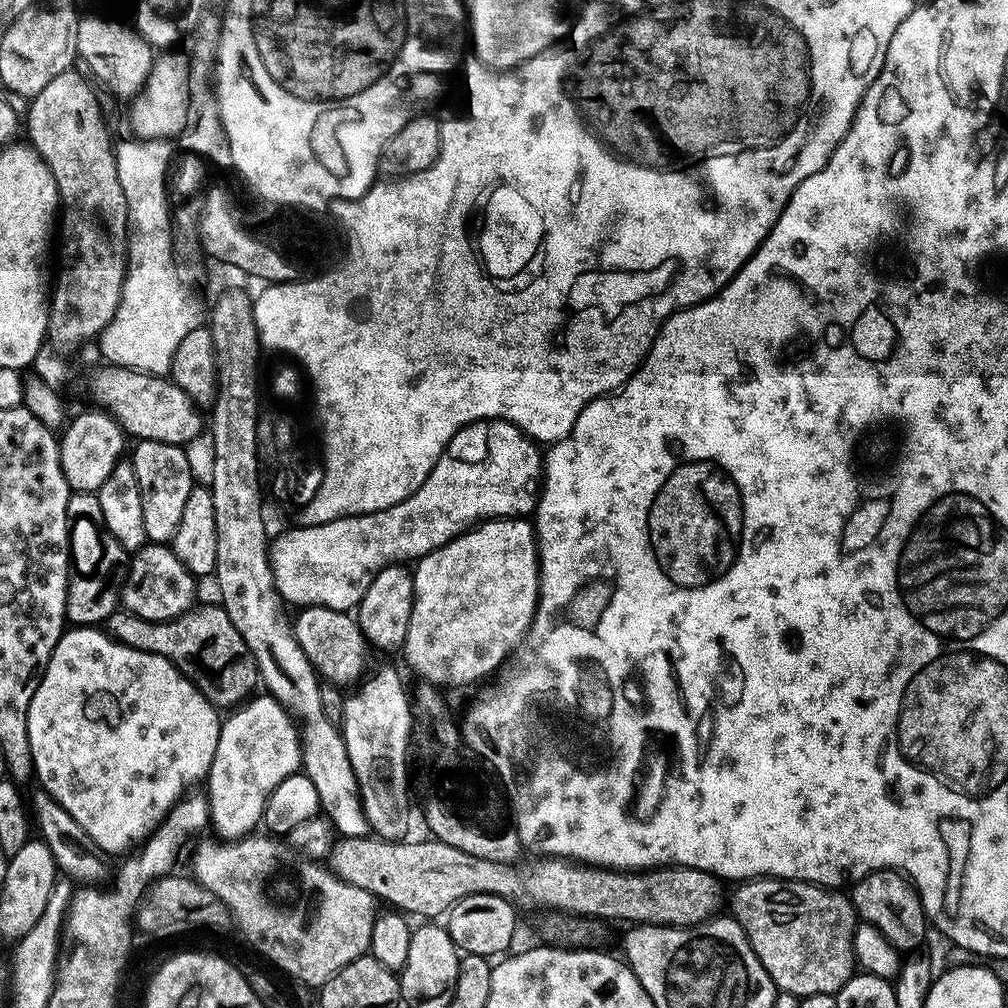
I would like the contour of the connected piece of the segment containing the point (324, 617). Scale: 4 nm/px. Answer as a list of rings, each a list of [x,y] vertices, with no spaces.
[[[305,608],[299,615],[300,617],[294,620],[296,641],[302,646],[306,658],[317,673],[329,685],[355,685],[365,675],[363,672],[366,641],[360,632],[359,623],[349,613],[335,612],[329,608]]]

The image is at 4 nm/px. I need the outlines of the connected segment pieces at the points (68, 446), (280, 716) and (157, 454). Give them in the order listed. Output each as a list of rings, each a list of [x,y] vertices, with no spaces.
[[[95,411],[84,412],[81,416],[74,417],[72,425],[70,420],[67,427],[63,429],[64,437],[61,435],[58,440],[60,465],[62,470],[66,470],[64,477],[73,493],[99,493],[102,482],[110,478],[110,470],[114,470],[114,466],[125,455],[126,436],[120,425],[106,412]]]
[[[258,696],[244,706],[249,708],[241,707],[236,710],[241,712],[233,711],[233,716],[223,721],[218,750],[206,777],[210,828],[224,842],[239,842],[251,837],[255,833],[252,831],[261,827],[268,799],[276,787],[302,768],[300,734],[293,717],[271,696]]]
[[[141,440],[137,448],[130,452],[134,474],[138,474],[138,490],[142,494],[142,522],[144,535],[152,542],[168,542],[182,522],[182,510],[190,490],[194,487],[192,464],[183,447],[162,441]]]

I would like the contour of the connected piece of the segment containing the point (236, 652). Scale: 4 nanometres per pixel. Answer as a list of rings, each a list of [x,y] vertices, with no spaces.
[[[213,602],[205,608],[193,607],[173,620],[148,621],[131,614],[117,614],[106,621],[106,632],[118,644],[166,658],[217,709],[231,709],[247,701],[253,695],[252,687],[257,687],[254,658],[242,634],[234,630],[234,622],[230,622],[226,610],[219,603]]]

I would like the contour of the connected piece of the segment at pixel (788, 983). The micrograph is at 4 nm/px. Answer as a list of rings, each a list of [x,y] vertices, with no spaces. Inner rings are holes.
[[[753,878],[747,882],[741,883],[740,888],[732,896],[732,912],[731,915],[742,926],[742,930],[746,934],[746,938],[750,942],[750,946],[754,950],[754,954],[762,962],[762,966],[766,970],[766,974],[770,974],[770,978],[776,984],[777,989],[781,993],[789,992],[795,998],[803,998],[806,996],[816,996],[818,994],[835,994],[839,992],[840,987],[851,978],[854,974],[852,963],[855,962],[856,956],[852,953],[852,939],[856,936],[856,924],[858,925],[858,917],[856,909],[853,908],[851,899],[847,895],[844,896],[840,890],[833,890],[828,886],[819,884],[809,884],[806,880],[777,880],[775,878]]]

